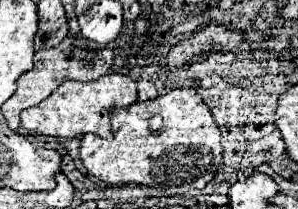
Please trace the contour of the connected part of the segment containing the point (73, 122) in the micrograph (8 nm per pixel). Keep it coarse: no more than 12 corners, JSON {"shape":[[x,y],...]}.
{"shape":[[123,74],[63,82],[21,114],[29,134],[113,140],[109,112],[137,100]]}

